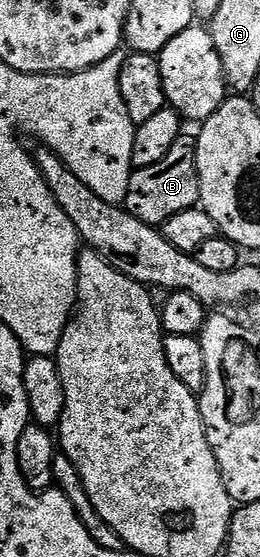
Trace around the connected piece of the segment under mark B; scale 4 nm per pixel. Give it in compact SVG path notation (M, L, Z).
M182 133L171 145L171 153L163 157L163 161L155 165L138 167L129 179L125 210L139 221L160 225L175 217L175 213L183 213L187 209L198 206L201 197L199 177L197 176L197 140L192 134Z

